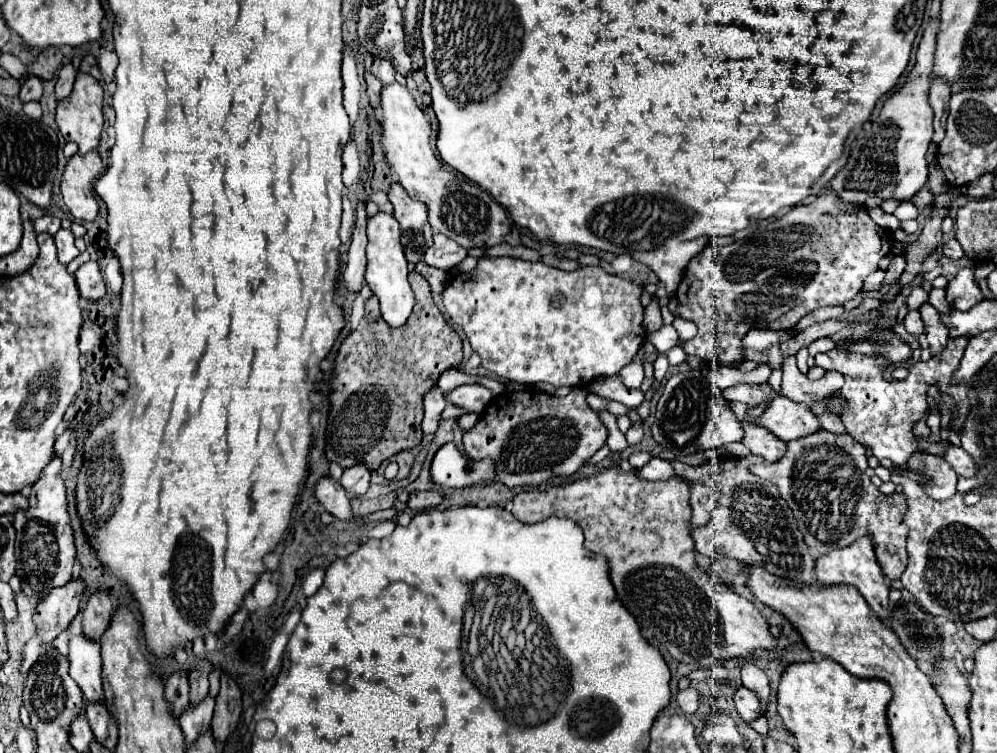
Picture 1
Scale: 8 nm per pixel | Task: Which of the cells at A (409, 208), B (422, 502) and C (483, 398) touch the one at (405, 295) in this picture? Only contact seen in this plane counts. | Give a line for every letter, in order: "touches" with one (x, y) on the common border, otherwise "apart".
A: touches (400, 237)
B: apart
C: apart

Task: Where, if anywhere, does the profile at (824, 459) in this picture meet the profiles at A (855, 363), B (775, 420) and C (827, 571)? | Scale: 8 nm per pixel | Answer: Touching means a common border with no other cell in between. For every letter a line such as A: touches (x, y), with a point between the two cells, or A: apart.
A: touches (856, 441)
B: touches (803, 436)
C: touches (873, 550)

